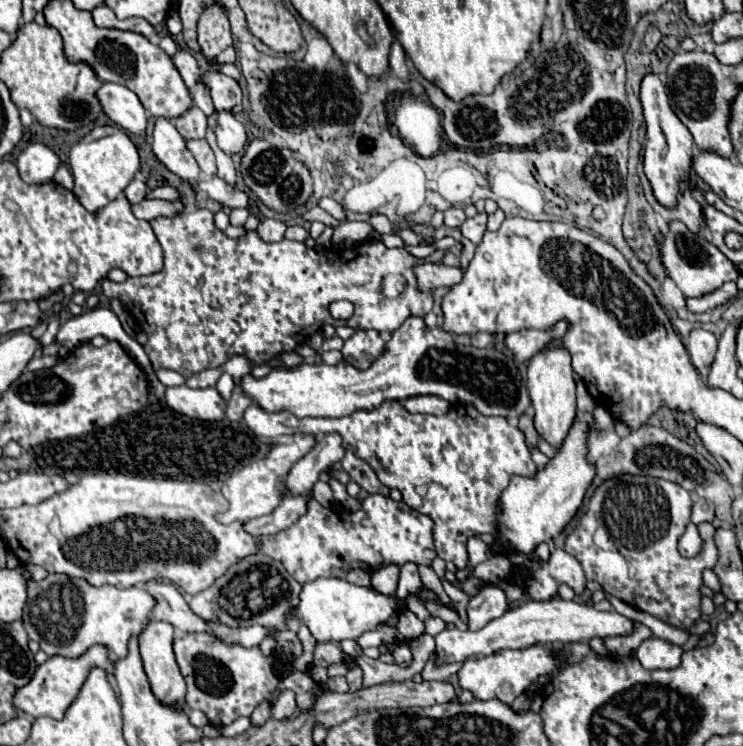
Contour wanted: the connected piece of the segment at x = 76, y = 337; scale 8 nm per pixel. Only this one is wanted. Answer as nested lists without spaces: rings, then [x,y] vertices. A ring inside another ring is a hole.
[[[98,306],[98,308],[92,308],[90,312],[82,312],[80,316],[72,316],[68,322],[64,322],[64,324],[60,326],[60,330],[58,330],[58,334],[56,334],[56,344],[60,344],[60,346],[68,346],[68,350],[74,350],[76,346],[80,346],[80,344],[84,344],[84,342],[92,340],[92,338],[94,338],[94,336],[98,336],[98,334],[104,334],[106,338],[120,342],[120,346],[124,346],[124,350],[128,350],[128,354],[132,354],[132,358],[140,364],[140,368],[142,368],[142,370],[144,370],[147,374],[150,391],[158,399],[162,399],[166,387],[158,380],[156,374],[154,374],[152,364],[150,364],[150,360],[148,360],[148,356],[146,356],[144,348],[142,348],[142,346],[140,346],[134,338],[130,338],[130,336],[124,332],[124,328],[122,328],[122,324],[120,324],[118,316],[116,316],[110,308],[102,308],[102,306]]]

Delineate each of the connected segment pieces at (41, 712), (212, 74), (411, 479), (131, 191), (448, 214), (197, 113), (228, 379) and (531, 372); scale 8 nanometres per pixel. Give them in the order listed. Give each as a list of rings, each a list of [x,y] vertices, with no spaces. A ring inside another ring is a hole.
[[[92,646],[88,652],[84,652],[80,658],[64,658],[64,656],[52,656],[48,658],[44,664],[38,666],[38,670],[34,672],[32,680],[28,682],[28,686],[20,688],[14,696],[14,706],[24,712],[30,714],[34,718],[40,716],[48,716],[48,718],[64,718],[66,708],[74,702],[76,694],[80,692],[80,686],[84,684],[86,676],[90,674],[92,668],[100,666],[106,674],[114,672],[114,662],[110,660],[110,650],[106,646]]]
[[[208,70],[202,74],[202,82],[208,84],[216,110],[230,110],[242,102],[242,88],[238,80],[216,70]]]
[[[382,402],[376,410],[356,410],[356,414],[344,416],[344,418],[306,418],[298,420],[296,416],[288,412],[266,412],[260,410],[260,406],[252,404],[244,412],[244,422],[252,432],[258,436],[274,438],[280,434],[296,434],[296,432],[308,432],[310,436],[322,434],[340,434],[344,446],[354,452],[358,458],[366,460],[374,472],[378,474],[380,482],[388,488],[396,488],[402,492],[402,500],[418,510],[420,514],[426,514],[434,520],[434,542],[436,552],[442,560],[454,562],[456,568],[466,566],[466,542],[470,536],[478,534],[492,534],[498,526],[498,502],[502,490],[508,486],[512,476],[526,476],[532,478],[536,474],[536,464],[530,458],[524,434],[508,426],[506,418],[488,418],[482,416],[476,408],[470,406],[456,406],[448,410],[444,416],[432,416],[432,414],[412,414],[402,408],[400,402]],[[418,486],[426,486],[426,494],[418,494]]]
[[[134,178],[128,186],[126,186],[126,190],[124,190],[124,196],[132,202],[132,204],[138,204],[138,202],[142,202],[144,198],[146,198],[146,192],[148,192],[148,188],[146,188],[146,184],[142,182],[142,180],[138,180],[138,178]]]
[[[452,206],[444,212],[444,226],[448,226],[448,228],[460,228],[464,220],[466,220],[464,210],[458,206]]]
[[[192,106],[188,112],[184,112],[180,118],[172,120],[172,124],[176,126],[176,130],[186,138],[186,140],[194,140],[194,138],[204,138],[206,132],[206,114],[198,108]]]
[[[224,372],[224,374],[220,376],[216,388],[218,388],[218,392],[222,394],[222,398],[228,402],[228,400],[230,400],[230,392],[232,392],[232,388],[234,388],[234,380],[232,380],[232,376]]]
[[[554,348],[538,352],[528,362],[528,394],[534,406],[534,426],[542,440],[546,440],[556,450],[564,442],[572,422],[576,420],[576,382],[570,366],[570,356],[564,348]]]

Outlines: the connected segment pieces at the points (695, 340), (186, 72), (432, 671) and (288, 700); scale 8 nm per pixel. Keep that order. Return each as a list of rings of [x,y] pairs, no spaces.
[[[692,330],[688,336],[688,352],[702,378],[708,378],[708,370],[712,368],[716,356],[716,346],[718,346],[718,338],[712,332]]]
[[[178,50],[174,56],[174,66],[178,68],[182,80],[186,82],[188,88],[194,88],[196,82],[200,80],[200,68],[196,58],[188,50]]]
[[[430,654],[422,676],[424,676],[424,680],[446,680],[448,676],[456,674],[458,670],[460,670],[460,664],[438,664],[436,654]]]
[[[284,690],[278,698],[278,702],[272,706],[272,716],[278,718],[278,720],[284,720],[292,714],[298,712],[298,706],[296,706],[296,696],[292,694],[292,690]]]

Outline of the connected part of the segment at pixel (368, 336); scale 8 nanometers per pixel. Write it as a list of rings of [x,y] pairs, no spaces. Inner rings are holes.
[[[356,330],[342,348],[344,360],[360,370],[368,368],[382,352],[386,342],[378,330]]]

